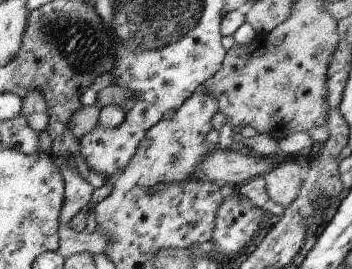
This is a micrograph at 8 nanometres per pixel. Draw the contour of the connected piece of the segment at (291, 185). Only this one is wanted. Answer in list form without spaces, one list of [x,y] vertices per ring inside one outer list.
[[[285,162],[265,174],[264,190],[274,204],[280,204],[282,208],[287,209],[300,194],[303,183],[300,168],[303,162]]]

